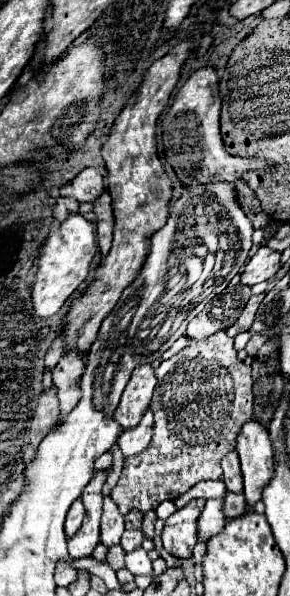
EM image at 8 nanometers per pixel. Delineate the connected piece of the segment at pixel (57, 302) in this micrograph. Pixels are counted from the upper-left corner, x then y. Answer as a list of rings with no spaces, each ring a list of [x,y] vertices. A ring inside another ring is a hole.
[[[81,214],[69,216],[67,222],[59,226],[55,234],[49,234],[43,252],[39,258],[39,268],[35,274],[35,284],[33,284],[33,308],[37,316],[49,318],[61,310],[65,300],[79,288],[79,284],[87,278],[91,258],[97,252],[97,242],[95,242],[95,230],[93,222],[85,220]]]

